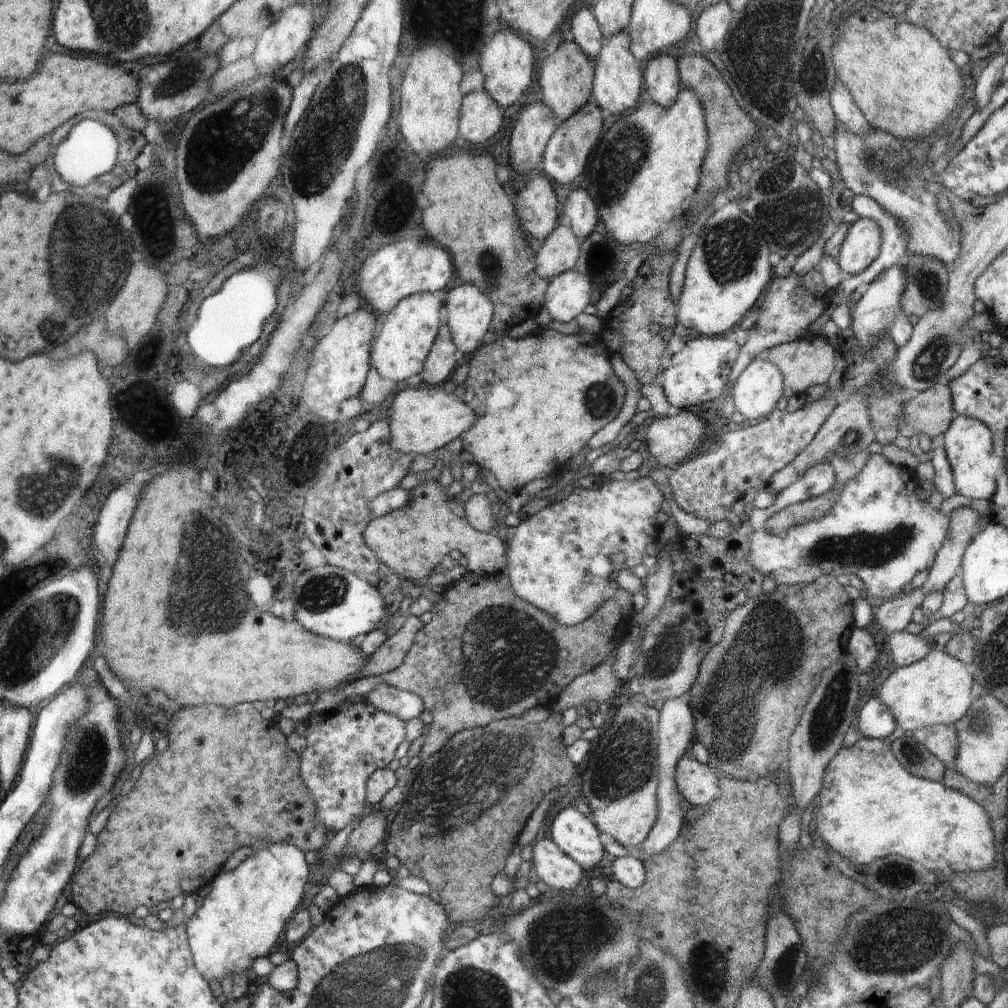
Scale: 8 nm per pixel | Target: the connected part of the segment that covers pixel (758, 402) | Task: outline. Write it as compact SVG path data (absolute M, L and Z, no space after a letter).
M763 355L754 359L733 384L735 410L746 419L768 417L783 396L782 371Z

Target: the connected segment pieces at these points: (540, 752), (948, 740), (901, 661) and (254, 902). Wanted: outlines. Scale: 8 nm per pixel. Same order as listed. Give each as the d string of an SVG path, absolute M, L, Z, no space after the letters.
M552 712L552 716L548 720L538 724L527 722L521 717L508 717L492 721L485 727L464 729L456 733L437 753L428 757L424 766L420 768L416 780L409 780L408 796L406 796L408 800L404 800L394 822L390 824L385 856L397 856L412 876L426 879L433 894L439 896L442 903L450 909L450 915L456 922L476 922L476 918L484 918L484 914L488 914L488 910L492 910L492 906L498 906L501 903L500 897L497 896L492 886L492 881L500 873L504 873L504 870L508 870L508 862L512 862L512 854L516 854L516 846L520 846L520 838L524 838L524 830L528 830L528 822L532 822L532 818L536 818L536 810L540 810L540 806L544 806L544 802L548 802L548 794L556 794L556 790L560 790L560 786L572 786L572 782L576 782L576 774L580 774L580 766L571 761L569 746L566 746L564 738L562 738L564 726L568 726L564 722L564 713Z
M954 725L924 727L923 729L916 729L912 733L914 738L940 762L943 762L947 767L952 768L954 766L959 747Z
M904 630L888 638L888 644L890 644L892 656L894 656L894 662L899 667L910 666L926 657L931 651L925 634L912 635Z
M269 845L267 849L252 850L253 854L235 870L224 871L216 877L201 907L187 918L185 930L188 938L192 938L196 968L208 982L244 975L256 958L269 956L304 896L310 870L304 862L303 851L292 845Z

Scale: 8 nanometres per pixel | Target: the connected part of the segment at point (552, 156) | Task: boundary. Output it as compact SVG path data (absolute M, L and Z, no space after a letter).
M588 102L566 121L561 122L559 128L556 129L555 136L548 142L544 162L541 164L542 172L548 173L550 177L556 178L562 184L572 182L582 172L582 166L586 166L586 160L588 160L592 148L600 140L602 126L604 126L602 112L596 102Z

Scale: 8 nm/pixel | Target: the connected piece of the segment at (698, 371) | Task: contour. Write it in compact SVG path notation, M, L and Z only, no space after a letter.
M723 337L700 338L688 341L683 350L674 354L667 361L662 374L665 381L661 385L668 402L681 410L692 405L700 405L706 401L717 401L725 394L724 387L729 382L729 374L736 362L740 345L736 341Z

